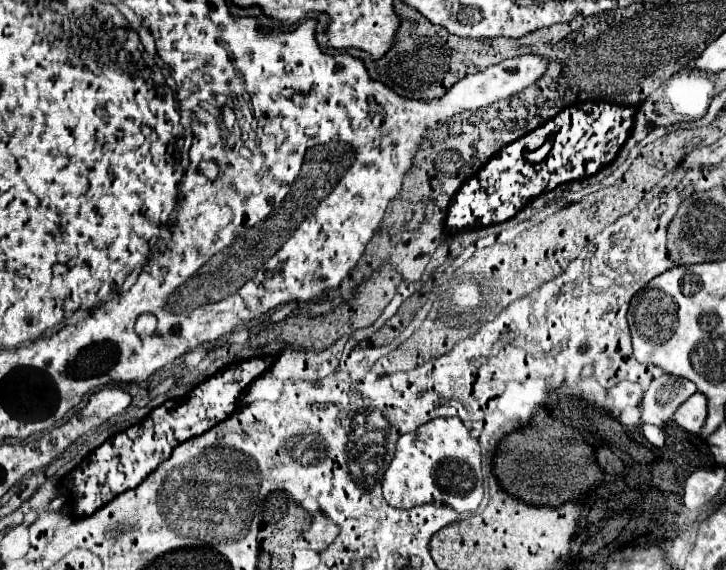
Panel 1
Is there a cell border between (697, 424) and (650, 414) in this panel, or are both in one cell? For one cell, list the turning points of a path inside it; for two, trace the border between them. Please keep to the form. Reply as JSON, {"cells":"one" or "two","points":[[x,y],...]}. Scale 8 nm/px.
{"cells":"two","points":[[671,420],[677,408],[687,398],[693,396],[696,391]]}

